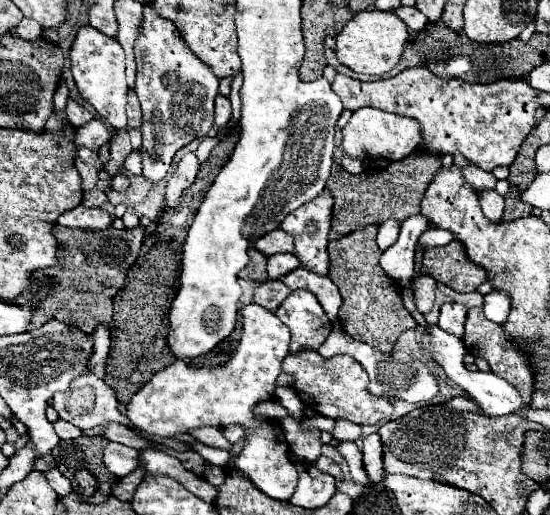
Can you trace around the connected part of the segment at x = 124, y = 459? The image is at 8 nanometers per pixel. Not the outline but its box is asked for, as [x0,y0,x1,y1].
[105,444,139,478]

